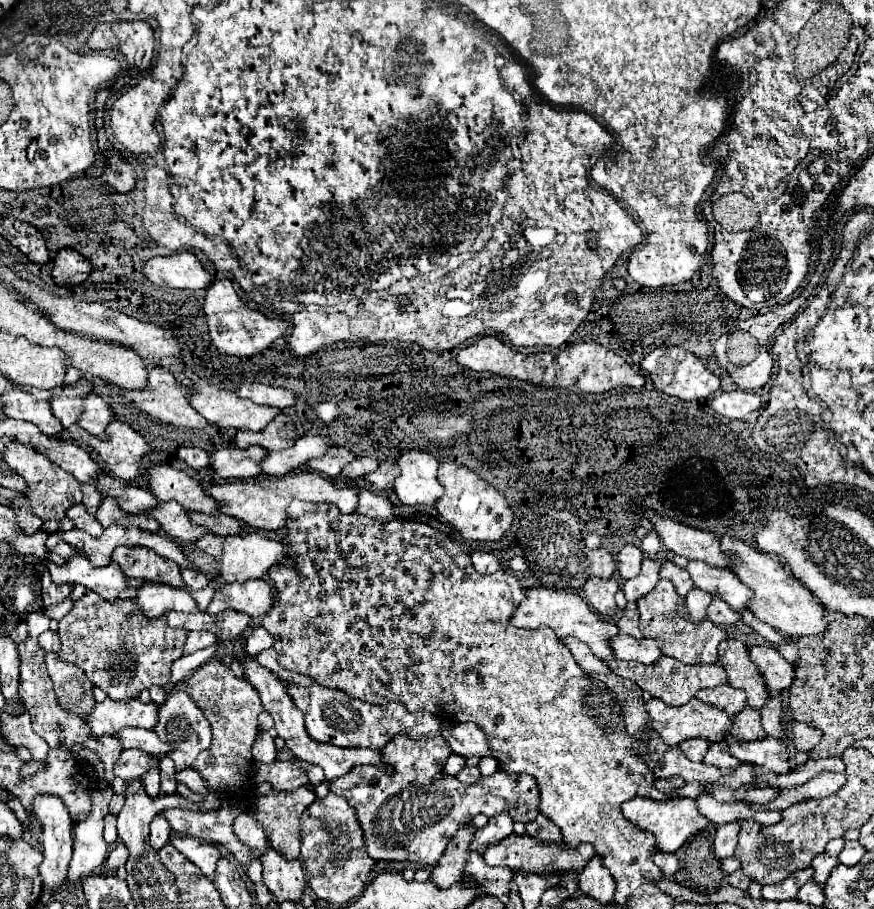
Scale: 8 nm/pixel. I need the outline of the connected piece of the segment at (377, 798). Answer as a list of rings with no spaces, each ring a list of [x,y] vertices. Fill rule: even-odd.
[[[398,734],[380,750],[380,756],[386,766],[392,768],[390,774],[382,766],[356,766],[350,774],[330,782],[330,792],[344,796],[356,810],[364,832],[366,852],[374,860],[434,866],[450,838],[478,814],[492,818],[498,812],[508,810],[514,822],[524,824],[538,816],[540,796],[532,776],[508,776],[498,770],[494,776],[480,778],[476,784],[466,786],[444,772],[450,748],[444,744],[442,736],[422,736],[412,740],[406,734]],[[398,768],[402,774],[398,774]]]

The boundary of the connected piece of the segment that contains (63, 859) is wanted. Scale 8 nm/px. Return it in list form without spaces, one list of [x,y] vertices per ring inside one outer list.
[[[38,794],[34,798],[34,814],[42,826],[42,854],[44,854],[44,862],[40,864],[42,882],[44,882],[44,888],[56,892],[66,882],[68,862],[72,856],[72,818],[66,806],[62,804],[62,798],[50,796],[50,794]]]

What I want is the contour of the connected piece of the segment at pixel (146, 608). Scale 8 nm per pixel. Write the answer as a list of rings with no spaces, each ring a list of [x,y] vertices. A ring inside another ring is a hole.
[[[150,582],[138,588],[138,596],[134,600],[136,600],[136,608],[150,618],[160,618],[168,610],[176,610],[176,612],[198,610],[196,602],[190,598],[186,590],[178,590],[162,584],[150,584]]]

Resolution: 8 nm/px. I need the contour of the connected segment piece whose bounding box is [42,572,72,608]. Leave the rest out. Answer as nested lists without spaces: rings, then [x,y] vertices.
[[[44,572],[42,574],[42,598],[44,598],[44,606],[52,606],[62,602],[68,594],[72,592],[72,584],[54,584],[50,580],[50,574]]]

